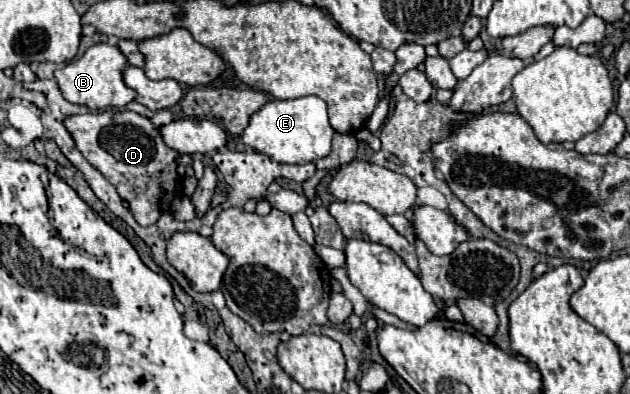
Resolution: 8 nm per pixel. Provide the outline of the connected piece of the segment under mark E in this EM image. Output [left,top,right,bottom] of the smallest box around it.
[241,96,335,164]

